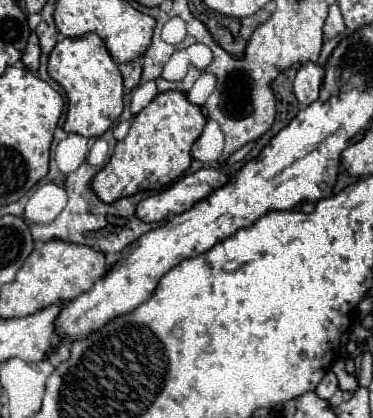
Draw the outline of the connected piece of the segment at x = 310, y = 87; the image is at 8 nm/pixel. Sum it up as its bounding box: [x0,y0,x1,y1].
[294,63,324,105]

